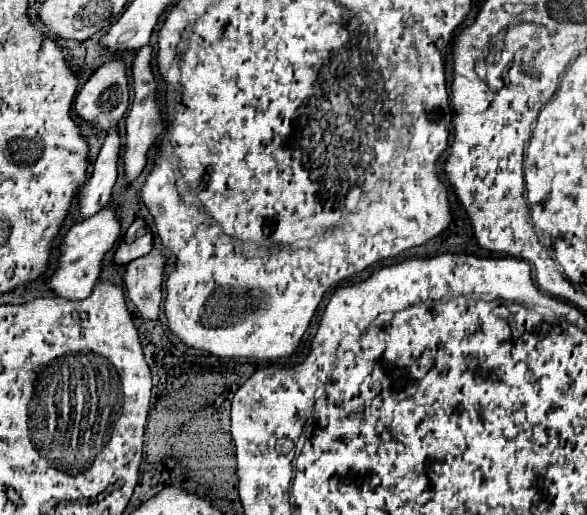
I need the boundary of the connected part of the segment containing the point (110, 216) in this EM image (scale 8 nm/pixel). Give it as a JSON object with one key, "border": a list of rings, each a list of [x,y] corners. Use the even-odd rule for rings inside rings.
{"border":[[[105,207],[101,209],[101,213],[81,221],[79,225],[73,225],[65,235],[63,241],[59,245],[59,259],[57,259],[57,269],[55,273],[49,277],[47,281],[47,289],[51,289],[57,297],[63,299],[85,299],[89,297],[89,293],[93,291],[93,285],[99,279],[101,273],[101,261],[105,257],[105,253],[113,247],[113,243],[119,237],[119,221],[117,221],[117,213],[113,207]]]}

